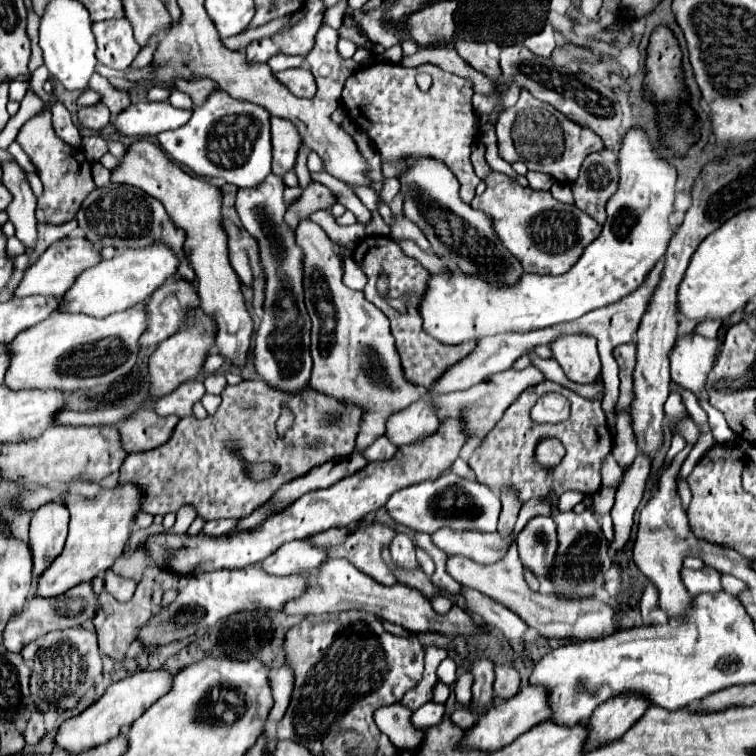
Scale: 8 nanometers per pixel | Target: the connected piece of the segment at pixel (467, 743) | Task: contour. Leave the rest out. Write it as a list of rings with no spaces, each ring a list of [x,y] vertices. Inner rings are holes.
[[[527,685],[523,687],[515,697],[491,707],[487,713],[483,713],[475,723],[475,727],[465,731],[463,747],[465,749],[483,749],[483,751],[497,751],[505,745],[509,745],[513,739],[517,739],[521,733],[529,731],[537,723],[551,717],[551,705],[549,705],[549,691],[543,689],[543,685]]]

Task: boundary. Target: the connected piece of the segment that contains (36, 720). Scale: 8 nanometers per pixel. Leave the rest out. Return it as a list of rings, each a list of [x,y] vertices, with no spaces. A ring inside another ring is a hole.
[[[33,711],[27,729],[23,731],[23,737],[27,741],[27,745],[37,745],[45,735],[45,727],[43,727],[43,713],[41,711]]]

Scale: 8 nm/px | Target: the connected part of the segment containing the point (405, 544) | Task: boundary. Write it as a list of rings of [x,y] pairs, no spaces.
[[[397,533],[389,545],[391,549],[391,557],[393,557],[393,563],[397,567],[403,567],[403,569],[415,569],[419,567],[417,559],[415,559],[415,543],[409,535],[405,533]]]

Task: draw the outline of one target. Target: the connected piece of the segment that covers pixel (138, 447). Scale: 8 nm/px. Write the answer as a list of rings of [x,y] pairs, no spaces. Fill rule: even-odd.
[[[141,409],[133,413],[123,425],[121,425],[121,441],[123,447],[133,451],[149,451],[169,441],[179,417],[159,417],[151,409]]]

